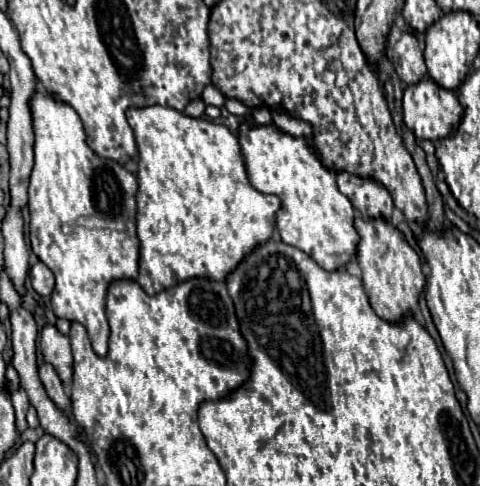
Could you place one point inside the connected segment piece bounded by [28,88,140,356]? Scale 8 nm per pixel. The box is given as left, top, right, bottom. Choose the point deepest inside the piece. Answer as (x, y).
(70, 181)

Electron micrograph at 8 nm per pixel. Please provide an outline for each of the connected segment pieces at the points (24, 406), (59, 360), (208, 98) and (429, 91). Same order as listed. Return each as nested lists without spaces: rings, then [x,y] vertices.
[[[20,388],[16,392],[12,392],[12,400],[14,400],[14,406],[16,406],[16,430],[24,432],[28,428],[26,424],[26,410],[28,410],[28,396],[26,392]]]
[[[46,322],[40,330],[40,352],[44,362],[50,362],[58,372],[60,380],[68,384],[72,380],[72,352],[70,338],[64,336],[54,324]]]
[[[208,84],[208,86],[204,88],[204,92],[202,92],[202,100],[204,100],[206,104],[218,106],[218,108],[224,106],[224,96],[222,96],[222,92],[220,92],[216,86],[212,86],[212,84]]]
[[[424,78],[404,90],[404,124],[416,134],[418,140],[440,140],[452,136],[462,120],[462,106],[454,92],[438,86],[434,80]]]

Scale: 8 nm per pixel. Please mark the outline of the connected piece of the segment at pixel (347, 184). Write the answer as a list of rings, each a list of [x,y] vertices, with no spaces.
[[[340,172],[336,174],[338,188],[352,202],[354,210],[358,210],[364,218],[386,218],[392,216],[392,198],[384,186],[380,186],[372,178],[356,178],[356,174]]]

